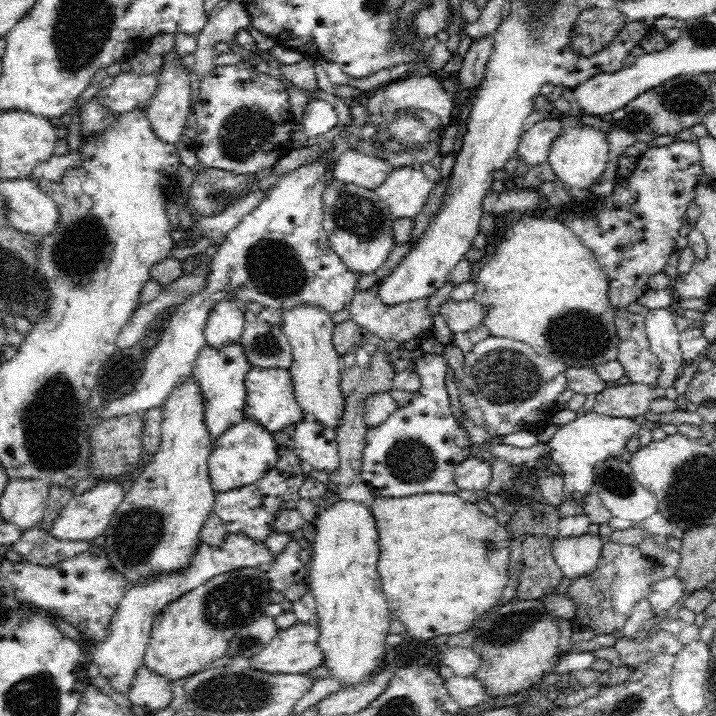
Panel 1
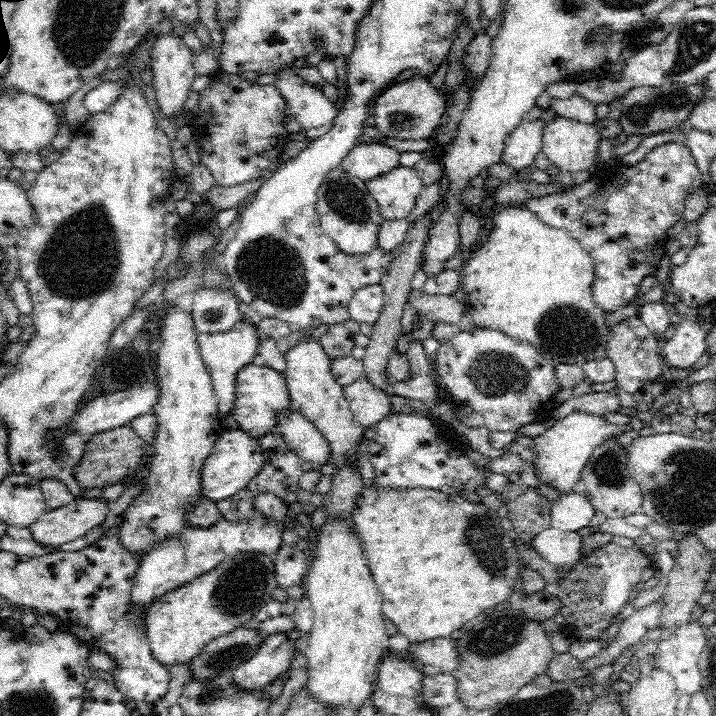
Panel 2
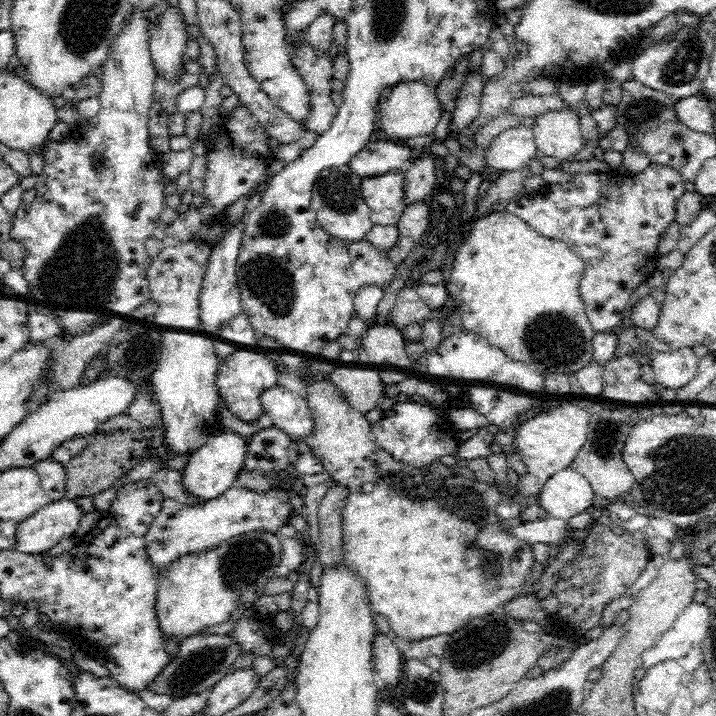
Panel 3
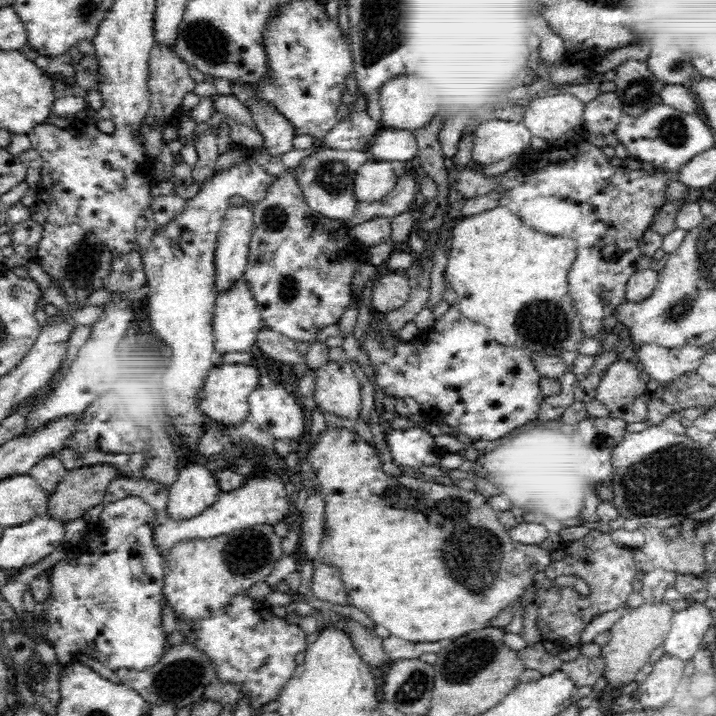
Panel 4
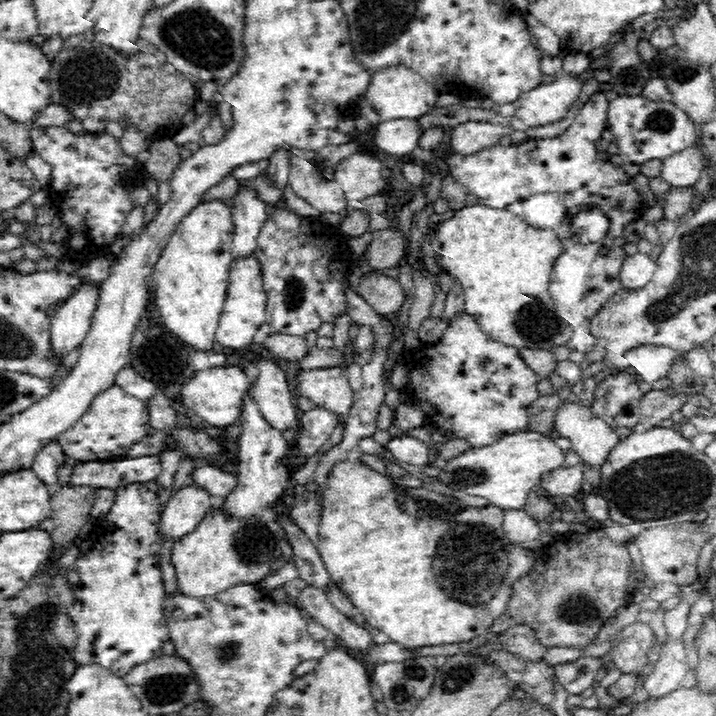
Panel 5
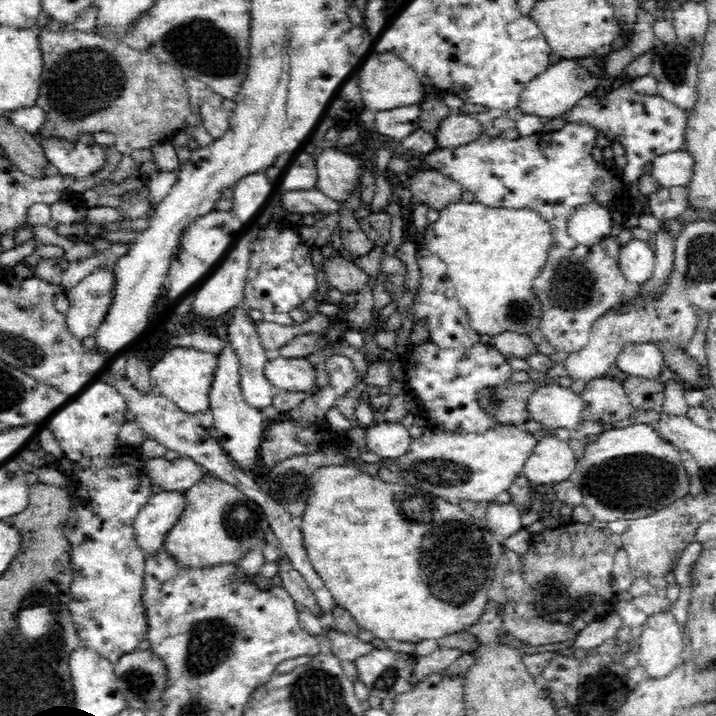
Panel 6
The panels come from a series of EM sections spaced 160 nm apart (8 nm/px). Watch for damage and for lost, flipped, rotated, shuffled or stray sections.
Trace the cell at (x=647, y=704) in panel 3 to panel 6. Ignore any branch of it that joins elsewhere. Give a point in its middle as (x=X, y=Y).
(x=661, y=646)

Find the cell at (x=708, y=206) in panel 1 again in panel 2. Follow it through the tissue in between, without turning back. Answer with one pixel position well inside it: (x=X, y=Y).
(x=713, y=283)

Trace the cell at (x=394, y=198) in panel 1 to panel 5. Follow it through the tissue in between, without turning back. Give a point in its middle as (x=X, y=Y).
(x=359, y=176)

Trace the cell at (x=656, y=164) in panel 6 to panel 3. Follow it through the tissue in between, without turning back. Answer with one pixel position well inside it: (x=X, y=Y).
(x=713, y=177)

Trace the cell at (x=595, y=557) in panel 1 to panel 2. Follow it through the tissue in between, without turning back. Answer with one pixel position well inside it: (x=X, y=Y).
(x=561, y=549)

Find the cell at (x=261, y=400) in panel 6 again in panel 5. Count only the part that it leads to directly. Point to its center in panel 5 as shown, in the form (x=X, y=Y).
(x=271, y=391)

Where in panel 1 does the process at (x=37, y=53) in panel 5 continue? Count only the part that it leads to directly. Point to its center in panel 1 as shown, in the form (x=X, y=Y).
(x=21, y=140)

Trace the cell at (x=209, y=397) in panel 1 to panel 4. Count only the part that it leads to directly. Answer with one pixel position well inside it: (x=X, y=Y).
(x=237, y=321)

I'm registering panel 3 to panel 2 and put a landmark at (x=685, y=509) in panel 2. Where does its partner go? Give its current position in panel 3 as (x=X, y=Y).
(x=686, y=500)

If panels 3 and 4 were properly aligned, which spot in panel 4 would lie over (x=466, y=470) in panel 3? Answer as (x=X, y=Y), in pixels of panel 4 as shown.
(x=464, y=483)

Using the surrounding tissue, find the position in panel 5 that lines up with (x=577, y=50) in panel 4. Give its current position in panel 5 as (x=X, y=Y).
(x=571, y=46)

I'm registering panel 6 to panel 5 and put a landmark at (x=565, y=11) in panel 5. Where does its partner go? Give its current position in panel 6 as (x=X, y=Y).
(x=565, y=9)

